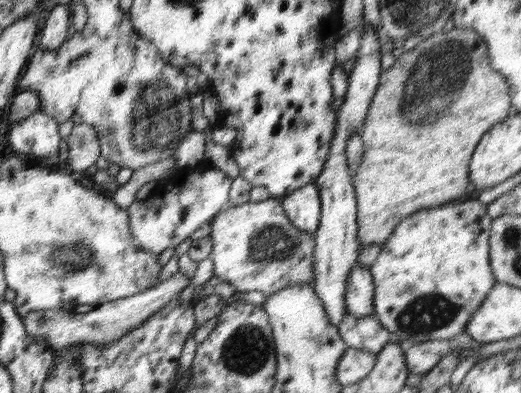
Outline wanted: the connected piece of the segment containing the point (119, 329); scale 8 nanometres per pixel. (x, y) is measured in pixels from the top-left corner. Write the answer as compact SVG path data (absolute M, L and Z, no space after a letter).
M178 271L170 278L152 286L151 289L96 306L87 313L76 314L63 309L36 310L29 311L22 320L30 337L39 335L47 341L49 347L55 349L63 349L65 346L84 341L96 345L110 345L129 331L143 325L144 321L174 300L188 285L187 276Z

